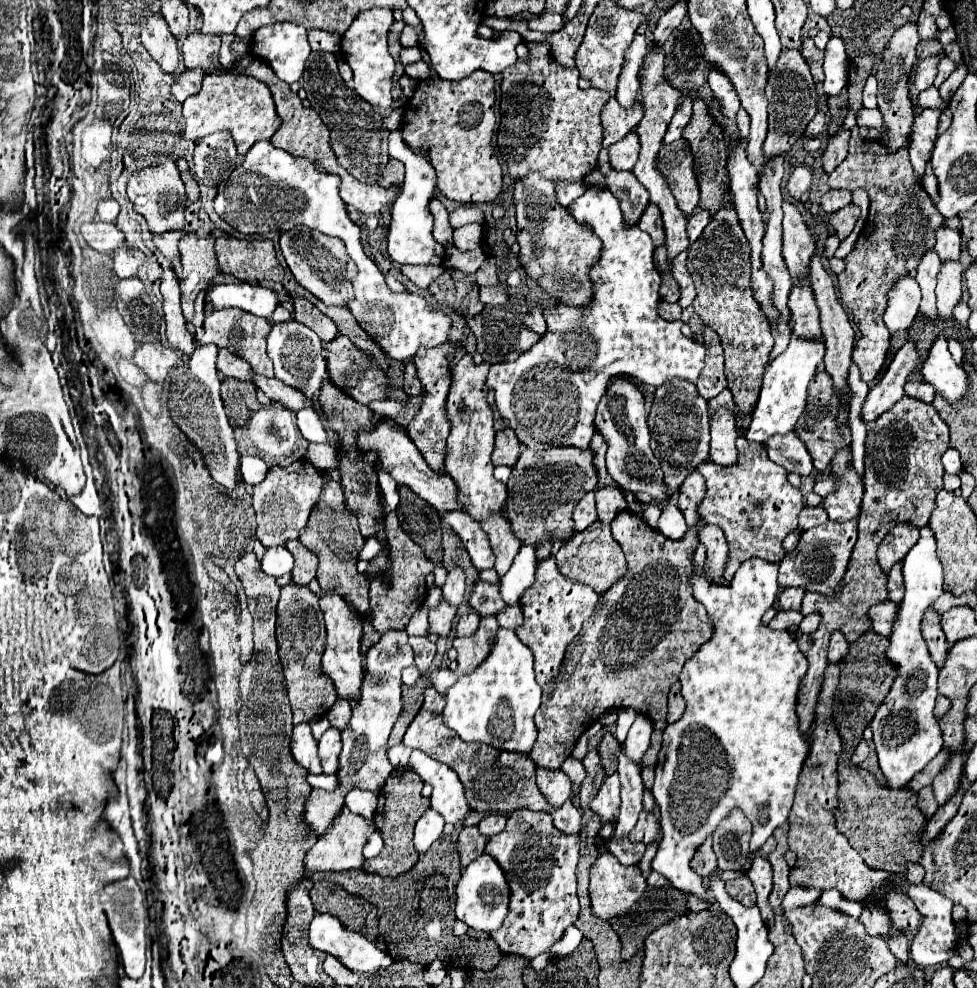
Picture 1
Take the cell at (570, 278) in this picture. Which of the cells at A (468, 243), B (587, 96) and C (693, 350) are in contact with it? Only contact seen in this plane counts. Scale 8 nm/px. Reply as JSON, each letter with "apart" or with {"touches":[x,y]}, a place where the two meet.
{"A":"apart","B":{"touches":[535,171]},"C":{"touches":[592,268]}}

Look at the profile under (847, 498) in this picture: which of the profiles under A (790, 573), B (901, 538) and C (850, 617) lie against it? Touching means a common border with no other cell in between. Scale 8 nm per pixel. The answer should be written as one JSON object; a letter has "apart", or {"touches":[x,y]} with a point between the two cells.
{"A":{"touches":[842,522]},"B":"apart","C":{"touches":[861,501]}}

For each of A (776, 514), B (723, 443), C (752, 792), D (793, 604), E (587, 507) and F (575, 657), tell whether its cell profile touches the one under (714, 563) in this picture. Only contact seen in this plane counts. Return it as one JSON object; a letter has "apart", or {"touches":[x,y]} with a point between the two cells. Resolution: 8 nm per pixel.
{"A":{"touches":[728,548]},"B":"apart","C":{"touches":[703,567]},"D":"apart","E":"apart","F":{"touches":[699,533]}}

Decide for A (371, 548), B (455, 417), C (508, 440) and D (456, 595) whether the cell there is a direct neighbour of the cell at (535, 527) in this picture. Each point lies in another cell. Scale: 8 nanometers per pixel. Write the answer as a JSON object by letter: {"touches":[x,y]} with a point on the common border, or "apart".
{"A":"apart","B":{"touches":[507,519]},"C":{"touches":[517,459]},"D":"apart"}

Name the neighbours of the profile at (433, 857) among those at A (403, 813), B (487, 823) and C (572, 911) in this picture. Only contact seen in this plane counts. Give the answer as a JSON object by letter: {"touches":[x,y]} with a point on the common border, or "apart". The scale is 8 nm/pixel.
{"A":{"touches":[392,876]},"B":"apart","C":{"touches":[498,945]}}

